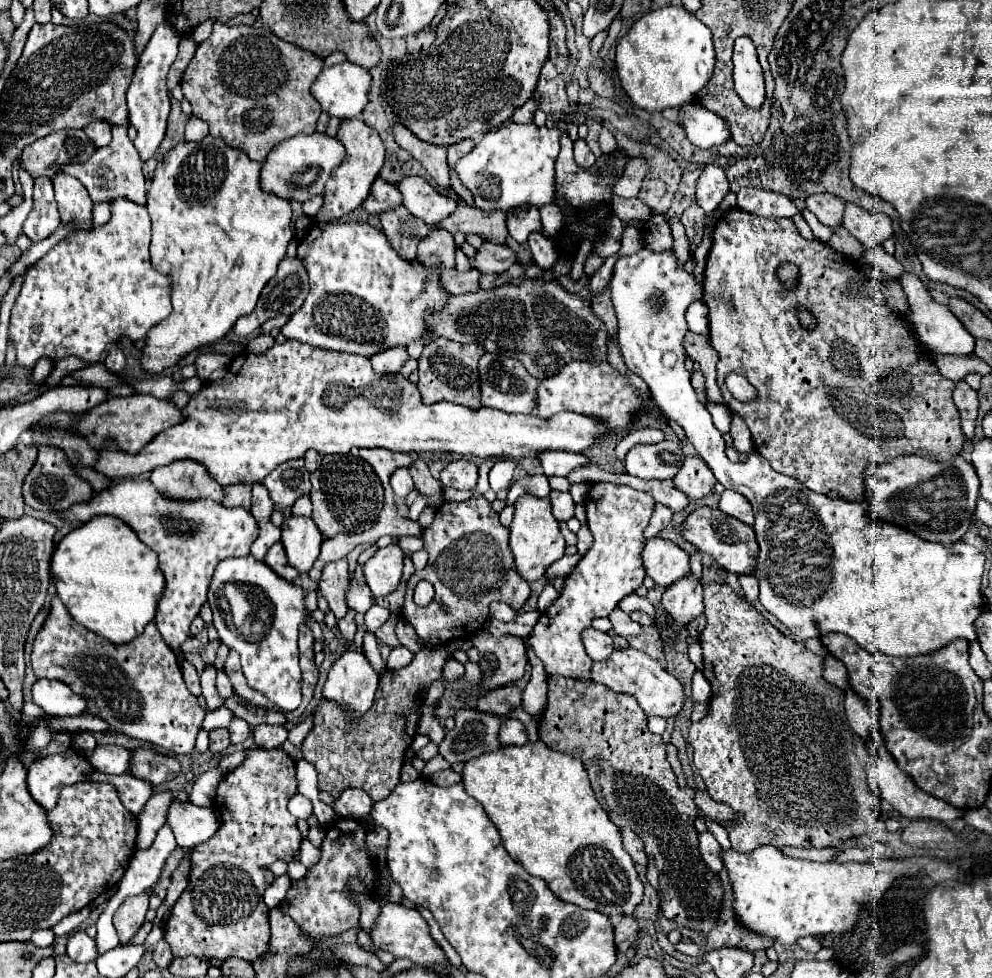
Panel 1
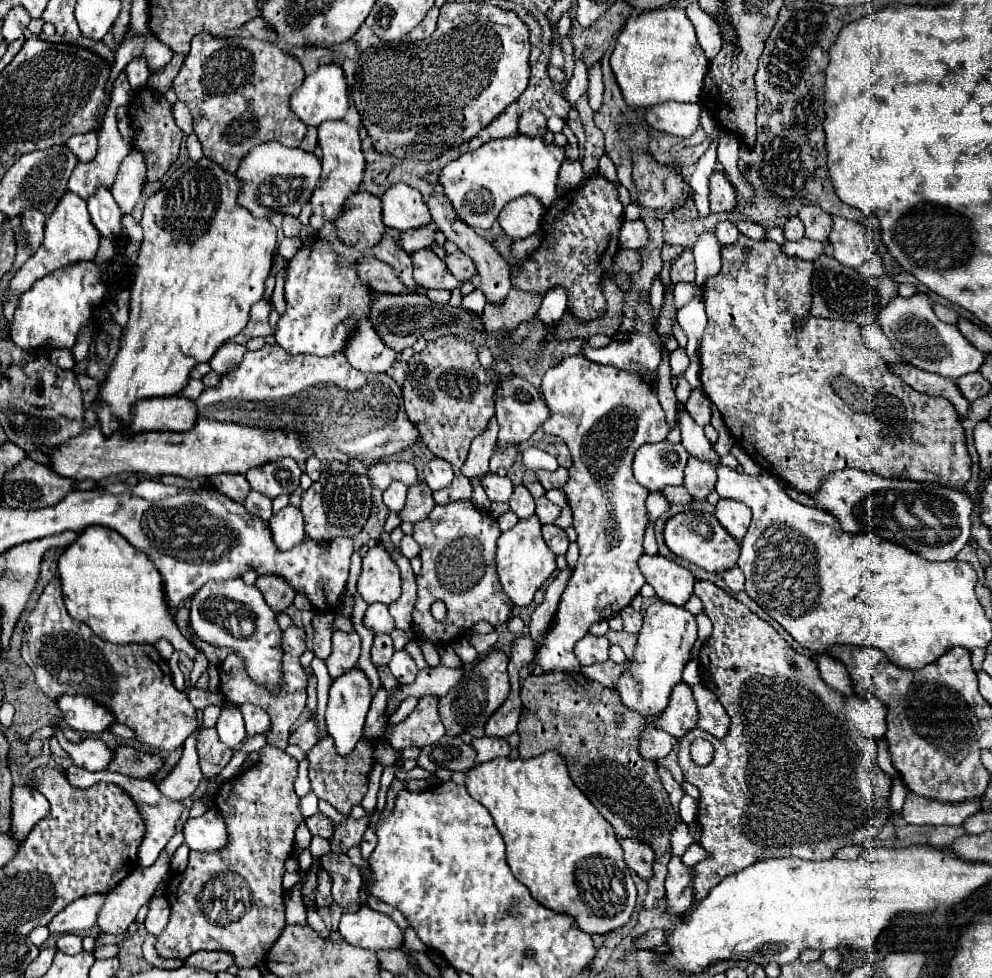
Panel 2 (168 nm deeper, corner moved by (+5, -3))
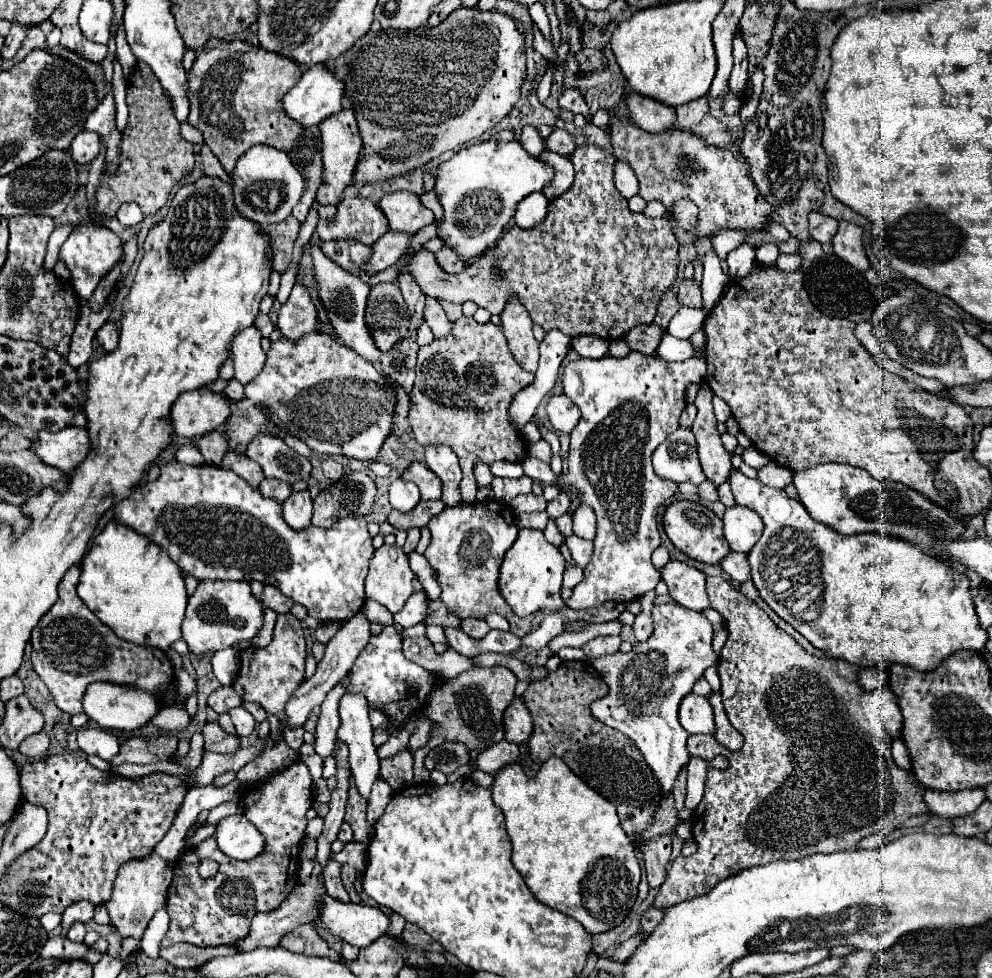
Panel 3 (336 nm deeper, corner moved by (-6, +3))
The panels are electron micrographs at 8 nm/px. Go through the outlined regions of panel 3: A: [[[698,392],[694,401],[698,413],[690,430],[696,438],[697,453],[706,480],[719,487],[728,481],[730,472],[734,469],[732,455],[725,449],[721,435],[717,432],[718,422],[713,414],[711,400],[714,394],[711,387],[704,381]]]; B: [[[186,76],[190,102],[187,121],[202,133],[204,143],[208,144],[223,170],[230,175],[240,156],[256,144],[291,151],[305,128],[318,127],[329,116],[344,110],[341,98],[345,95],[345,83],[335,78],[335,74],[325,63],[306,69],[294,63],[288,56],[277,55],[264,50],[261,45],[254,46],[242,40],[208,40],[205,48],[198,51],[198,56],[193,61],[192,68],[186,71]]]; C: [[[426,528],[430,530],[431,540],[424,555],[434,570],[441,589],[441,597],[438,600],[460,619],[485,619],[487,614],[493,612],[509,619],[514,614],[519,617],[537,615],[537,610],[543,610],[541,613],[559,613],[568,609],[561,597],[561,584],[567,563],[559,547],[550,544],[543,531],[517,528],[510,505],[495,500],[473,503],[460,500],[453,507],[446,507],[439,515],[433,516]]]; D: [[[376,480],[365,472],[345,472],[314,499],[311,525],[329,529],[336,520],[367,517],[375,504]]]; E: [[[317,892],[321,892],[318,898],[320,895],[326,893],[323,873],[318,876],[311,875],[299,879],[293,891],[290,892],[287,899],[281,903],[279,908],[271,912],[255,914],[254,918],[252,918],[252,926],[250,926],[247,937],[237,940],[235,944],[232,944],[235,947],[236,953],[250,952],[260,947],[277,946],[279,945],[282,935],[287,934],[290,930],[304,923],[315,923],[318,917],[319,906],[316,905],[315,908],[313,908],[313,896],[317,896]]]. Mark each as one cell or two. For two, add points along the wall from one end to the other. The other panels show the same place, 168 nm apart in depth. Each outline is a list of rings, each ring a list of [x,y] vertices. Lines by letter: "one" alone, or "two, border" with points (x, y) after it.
A: one
B: two, border (303, 68), (300, 78), (284, 94), (281, 106), (291, 118), (295, 119), (304, 128)
C: two, border (519, 528), (516, 537), (502, 557), (497, 583), (497, 589), (514, 613)
D: one
E: one

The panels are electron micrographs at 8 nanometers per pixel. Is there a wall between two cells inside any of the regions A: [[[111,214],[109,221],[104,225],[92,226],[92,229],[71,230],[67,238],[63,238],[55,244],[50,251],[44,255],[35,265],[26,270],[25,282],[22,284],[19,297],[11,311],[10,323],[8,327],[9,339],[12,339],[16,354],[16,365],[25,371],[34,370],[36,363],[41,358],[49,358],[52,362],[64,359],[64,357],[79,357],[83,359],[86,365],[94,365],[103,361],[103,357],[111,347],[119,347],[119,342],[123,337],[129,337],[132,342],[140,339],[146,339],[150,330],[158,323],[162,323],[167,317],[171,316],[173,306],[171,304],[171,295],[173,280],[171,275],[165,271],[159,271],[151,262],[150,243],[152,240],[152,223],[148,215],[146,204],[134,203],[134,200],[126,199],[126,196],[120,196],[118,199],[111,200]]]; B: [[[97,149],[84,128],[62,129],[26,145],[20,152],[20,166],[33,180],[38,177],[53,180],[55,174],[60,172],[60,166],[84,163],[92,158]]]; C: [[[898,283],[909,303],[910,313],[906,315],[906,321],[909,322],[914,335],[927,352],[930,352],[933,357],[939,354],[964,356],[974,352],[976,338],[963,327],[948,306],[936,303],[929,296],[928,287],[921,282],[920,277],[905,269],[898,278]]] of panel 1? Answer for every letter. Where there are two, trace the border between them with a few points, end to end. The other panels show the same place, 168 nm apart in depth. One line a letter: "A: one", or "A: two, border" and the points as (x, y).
A: one
B: one
C: one

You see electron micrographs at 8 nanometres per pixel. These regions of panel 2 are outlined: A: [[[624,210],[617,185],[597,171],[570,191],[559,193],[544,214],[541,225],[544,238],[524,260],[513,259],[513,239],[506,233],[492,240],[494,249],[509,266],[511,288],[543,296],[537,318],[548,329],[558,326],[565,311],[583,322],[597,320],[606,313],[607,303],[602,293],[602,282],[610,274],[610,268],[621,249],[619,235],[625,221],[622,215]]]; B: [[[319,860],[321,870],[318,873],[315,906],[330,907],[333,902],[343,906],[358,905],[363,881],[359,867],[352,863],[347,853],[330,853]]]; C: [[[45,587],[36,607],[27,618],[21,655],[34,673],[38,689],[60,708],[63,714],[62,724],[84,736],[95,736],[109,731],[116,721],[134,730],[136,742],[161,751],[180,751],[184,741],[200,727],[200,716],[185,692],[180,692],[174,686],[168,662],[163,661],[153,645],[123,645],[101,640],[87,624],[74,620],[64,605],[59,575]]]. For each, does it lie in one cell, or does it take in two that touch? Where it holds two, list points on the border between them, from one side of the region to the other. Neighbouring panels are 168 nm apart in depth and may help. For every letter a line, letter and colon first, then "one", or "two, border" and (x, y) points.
A: two, border (543, 296), (552, 287), (561, 287), (567, 296), (567, 310)
B: two, border (321, 869), (323, 868), (329, 874), (330, 892), (335, 901)
C: two, border (56, 702), (63, 694), (83, 694), (104, 705), (113, 714), (115, 720)

